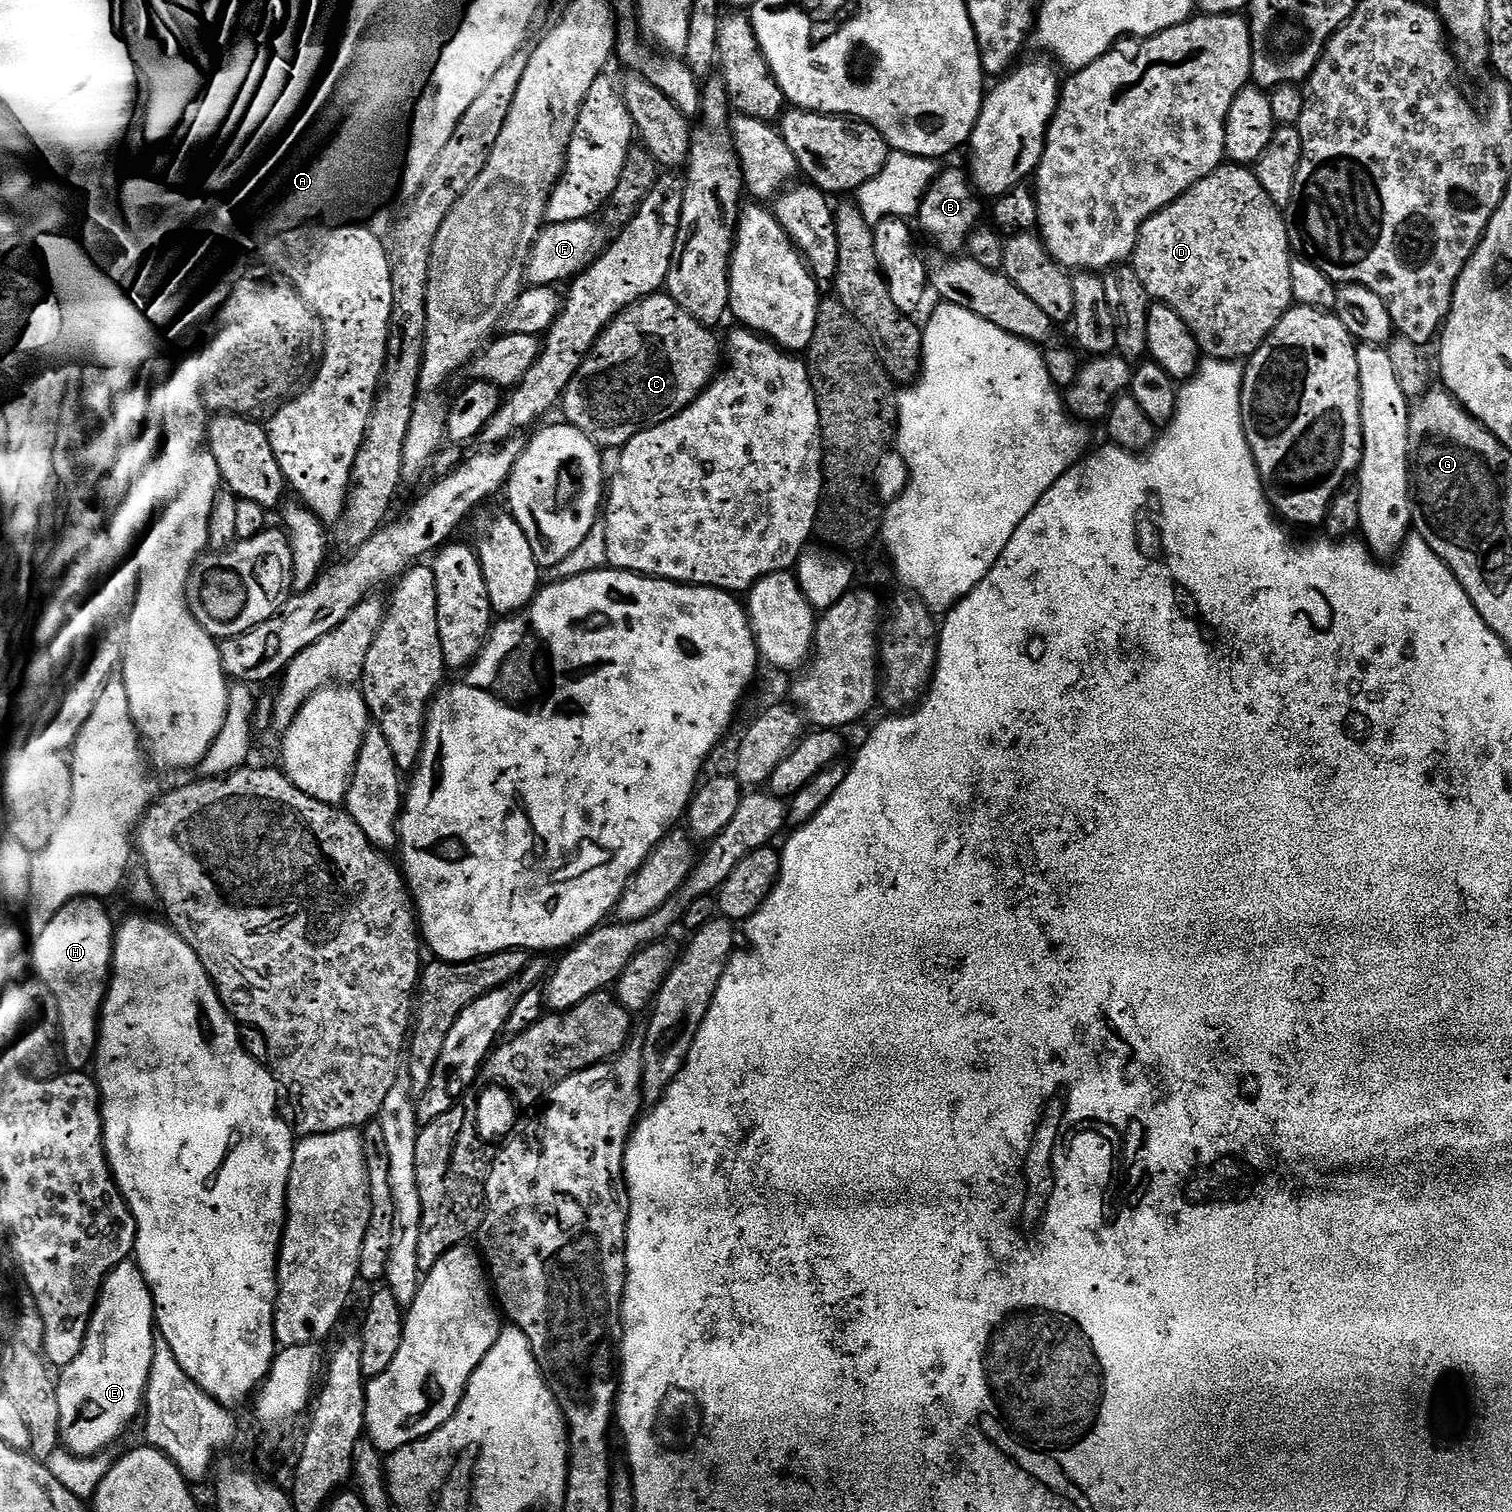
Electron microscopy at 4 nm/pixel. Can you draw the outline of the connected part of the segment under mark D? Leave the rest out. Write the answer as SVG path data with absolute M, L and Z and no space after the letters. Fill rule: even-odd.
M1228 162L1142 226L1131 267L1142 278L1149 297L1170 306L1186 322L1205 357L1233 362L1251 358L1293 307L1290 270L1294 256L1288 253L1284 216L1266 190L1262 190L1255 171Z

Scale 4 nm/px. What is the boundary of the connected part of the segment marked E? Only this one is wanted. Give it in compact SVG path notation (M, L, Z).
M126 1259L113 1268L98 1300L99 1312L104 1321L96 1340L89 1339L59 1377L63 1441L74 1456L99 1457L139 1418L156 1358L158 1309L139 1263Z

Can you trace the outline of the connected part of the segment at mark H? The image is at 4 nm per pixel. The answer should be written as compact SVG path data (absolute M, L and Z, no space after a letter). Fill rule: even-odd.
M85 898L74 900L52 917L39 937L40 946L36 950L36 968L40 971L43 987L48 988L60 1005L62 1021L62 1046L66 1055L66 1064L72 1070L84 1070L88 1063L93 1063L98 1052L98 1029L102 1024L102 1009L106 1001L106 985L114 972L114 949L117 929L112 928L108 917L108 908L103 899Z

